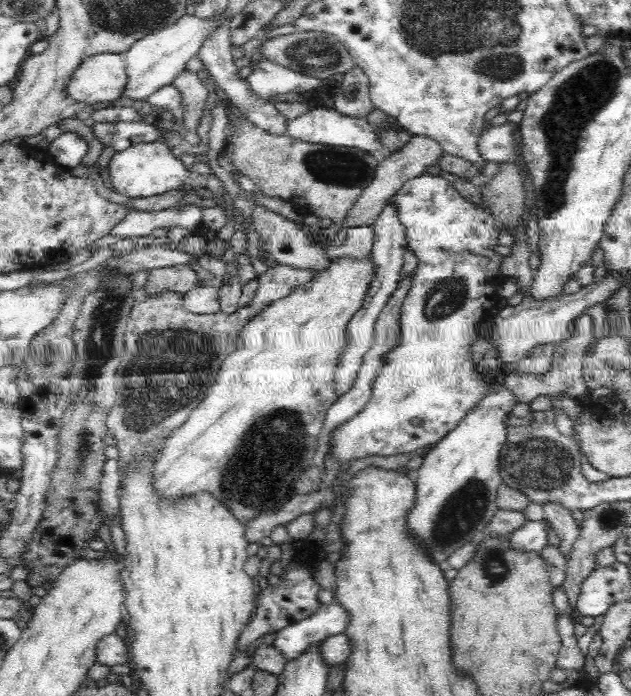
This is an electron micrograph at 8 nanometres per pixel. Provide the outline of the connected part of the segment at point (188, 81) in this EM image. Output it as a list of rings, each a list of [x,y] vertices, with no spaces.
[[[183,70],[172,82],[183,96],[183,112],[179,114],[179,120],[183,125],[183,138],[188,146],[199,146],[198,125],[202,110],[206,106],[208,89],[202,85],[201,79],[194,73]]]

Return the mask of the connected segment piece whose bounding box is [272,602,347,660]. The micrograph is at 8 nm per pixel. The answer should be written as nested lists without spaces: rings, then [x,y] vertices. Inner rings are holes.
[[[338,602],[321,605],[316,614],[281,628],[275,634],[276,639],[272,646],[278,649],[286,660],[295,659],[302,651],[310,648],[310,644],[323,642],[329,637],[343,633],[346,626],[347,612]]]

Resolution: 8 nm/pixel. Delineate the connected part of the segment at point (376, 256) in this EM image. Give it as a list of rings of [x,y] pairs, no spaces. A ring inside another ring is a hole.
[[[391,200],[384,206],[384,210],[376,219],[372,226],[372,263],[374,264],[374,276],[369,284],[368,292],[364,298],[361,307],[354,312],[349,320],[345,330],[346,344],[343,348],[342,355],[338,361],[336,372],[336,391],[339,396],[344,392],[348,392],[352,388],[352,384],[356,381],[358,372],[361,368],[364,356],[372,348],[374,340],[374,326],[378,320],[379,314],[388,302],[390,295],[398,286],[398,281],[402,278],[402,266],[404,266],[404,253],[408,249],[407,236],[405,228],[398,220],[393,202]]]

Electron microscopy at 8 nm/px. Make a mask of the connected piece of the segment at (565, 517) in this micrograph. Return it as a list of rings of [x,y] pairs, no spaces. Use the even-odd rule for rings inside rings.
[[[547,502],[543,511],[544,517],[551,522],[557,533],[558,543],[556,547],[558,552],[562,558],[568,560],[579,535],[579,528],[576,521],[572,519],[572,513],[566,511],[564,507],[554,505],[554,502]]]

